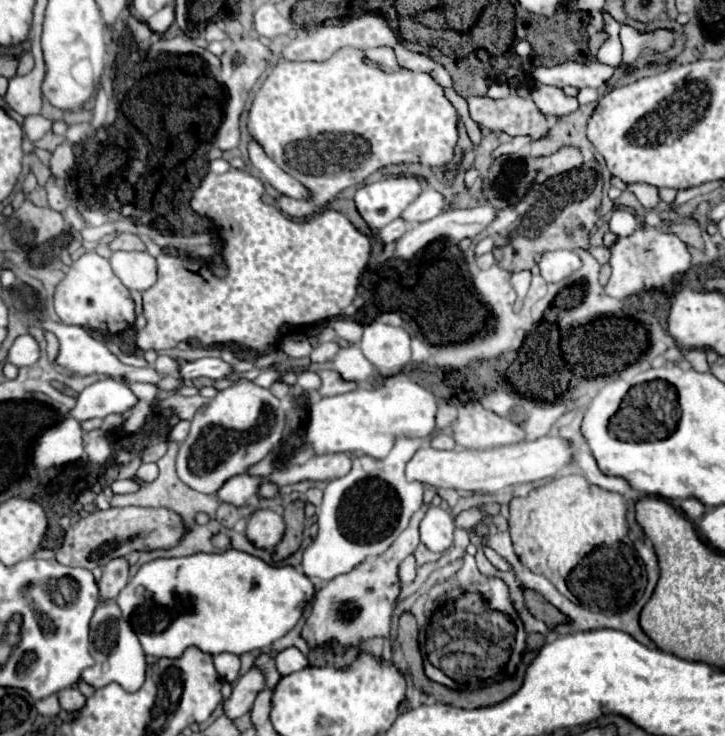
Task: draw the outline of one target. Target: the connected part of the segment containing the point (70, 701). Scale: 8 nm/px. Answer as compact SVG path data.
M75 686L57 692L57 698L59 698L59 704L65 712L79 712L85 706L85 700L87 700Z

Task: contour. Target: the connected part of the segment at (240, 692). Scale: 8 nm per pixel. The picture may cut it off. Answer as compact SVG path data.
M251 668L245 676L239 678L239 682L233 686L233 692L229 698L223 700L223 712L229 720L237 720L239 716L247 714L253 706L255 696L263 690L265 678L257 668Z

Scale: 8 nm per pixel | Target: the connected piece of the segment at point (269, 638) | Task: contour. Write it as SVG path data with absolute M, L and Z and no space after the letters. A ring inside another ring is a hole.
M225 550L219 554L193 554L187 558L159 558L147 562L121 590L117 604L125 620L131 624L147 656L153 658L179 658L189 646L197 646L211 656L221 652L245 654L271 646L283 638L303 616L305 606L313 600L313 582L295 566L271 566L257 556L241 550ZM137 588L145 588L151 596L137 596Z

